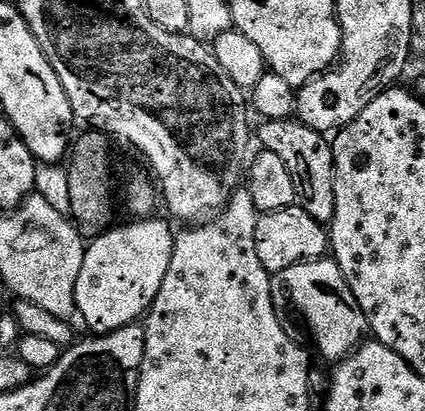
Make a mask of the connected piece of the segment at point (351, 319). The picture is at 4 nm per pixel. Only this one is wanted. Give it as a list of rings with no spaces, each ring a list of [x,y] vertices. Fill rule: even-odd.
[[[331,257],[290,265],[290,269],[282,269],[282,273],[272,276],[272,300],[277,315],[287,316],[288,306],[292,306],[304,318],[324,359],[345,359],[365,342],[369,334],[366,313],[362,313],[358,301],[354,301],[354,293],[350,293],[342,269]]]

